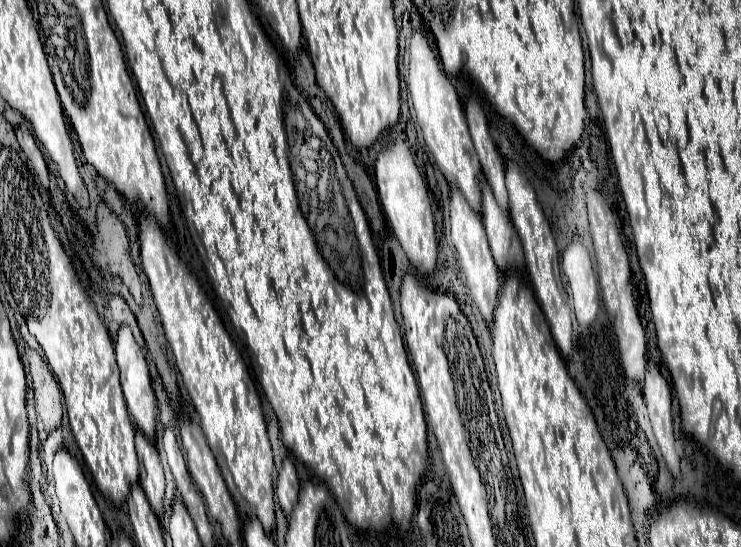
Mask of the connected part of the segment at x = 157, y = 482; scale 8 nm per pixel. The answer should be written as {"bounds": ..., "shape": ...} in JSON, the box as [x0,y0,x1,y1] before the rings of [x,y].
{"bounds":[136,429,164,515],"shape":[[[136,429],[136,451],[140,459],[140,485],[154,513],[160,515],[164,501],[164,471],[154,443],[146,439],[146,435],[140,429]]]}

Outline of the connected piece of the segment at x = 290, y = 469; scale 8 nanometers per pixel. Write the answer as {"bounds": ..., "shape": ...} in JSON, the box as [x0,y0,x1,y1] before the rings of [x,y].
{"bounds":[276,459,298,515],"shape":[[[284,459],[280,475],[278,475],[278,483],[276,483],[276,495],[278,495],[278,503],[282,507],[282,511],[286,515],[290,515],[296,499],[298,499],[298,475],[296,475],[296,467],[290,459]]]}

